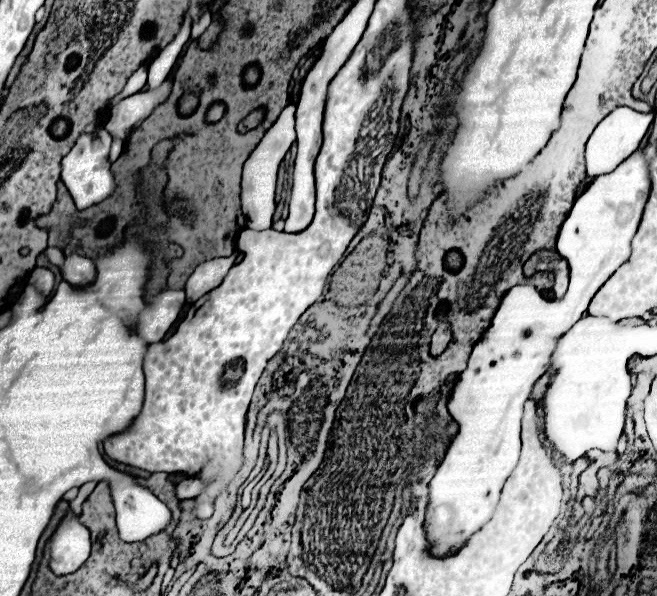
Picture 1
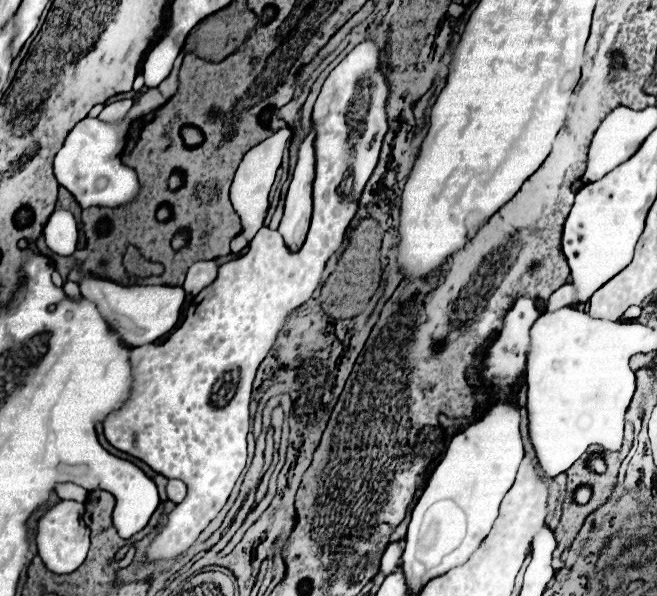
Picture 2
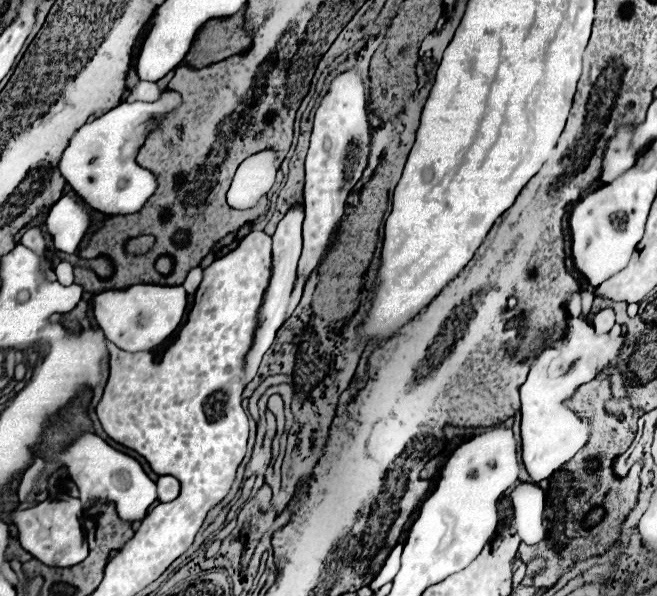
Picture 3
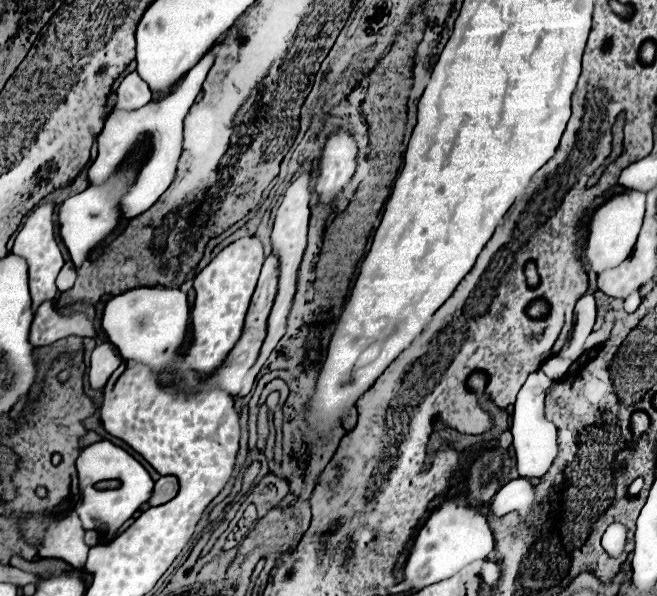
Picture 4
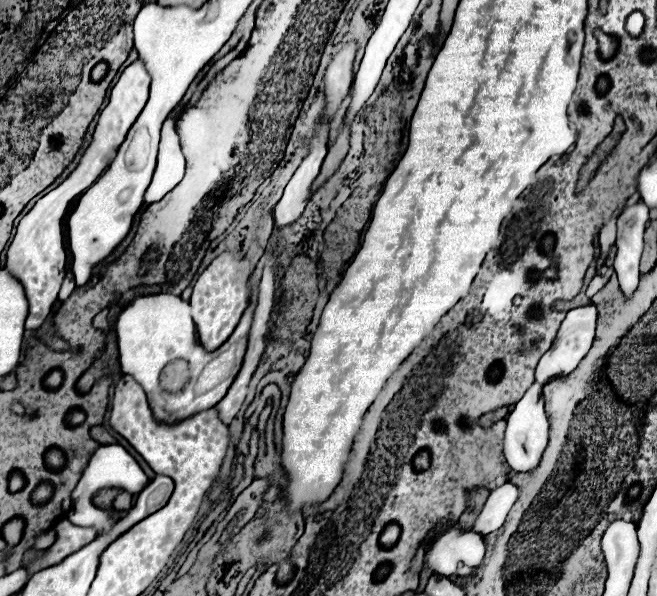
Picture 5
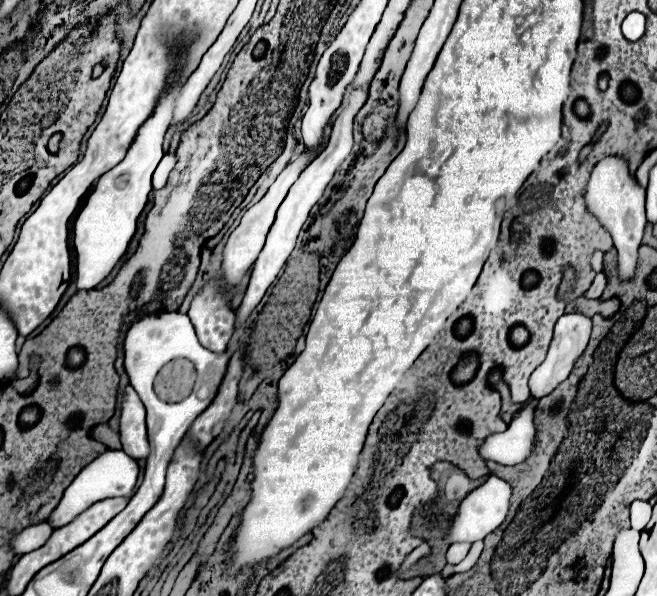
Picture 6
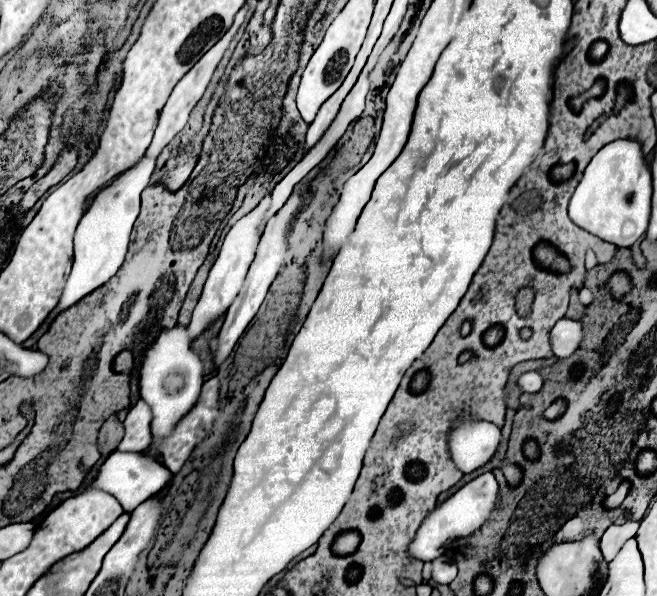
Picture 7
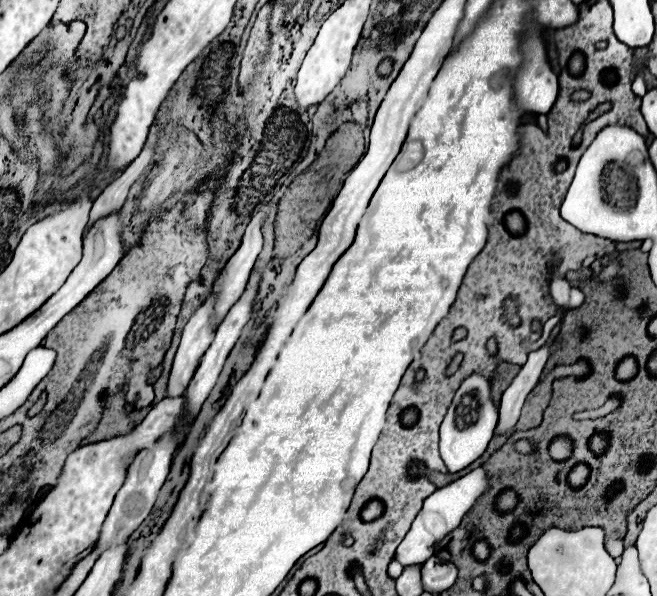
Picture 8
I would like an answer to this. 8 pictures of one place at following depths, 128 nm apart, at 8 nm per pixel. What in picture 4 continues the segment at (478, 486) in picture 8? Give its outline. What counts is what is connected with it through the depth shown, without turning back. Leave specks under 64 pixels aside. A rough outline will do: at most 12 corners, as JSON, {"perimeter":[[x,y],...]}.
{"perimeter":[[510,480],[492,498],[494,518],[532,508],[530,480]]}

